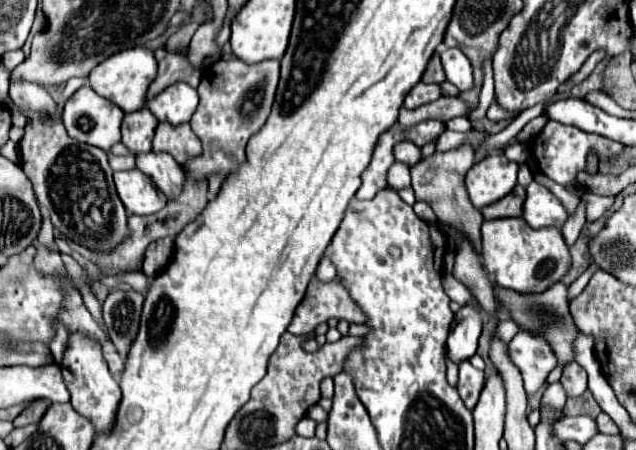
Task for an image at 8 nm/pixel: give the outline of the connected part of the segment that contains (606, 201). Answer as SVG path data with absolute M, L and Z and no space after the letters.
M585 192L583 200L587 202L587 222L599 220L615 202L613 196L597 196L597 194L591 194L591 192Z

